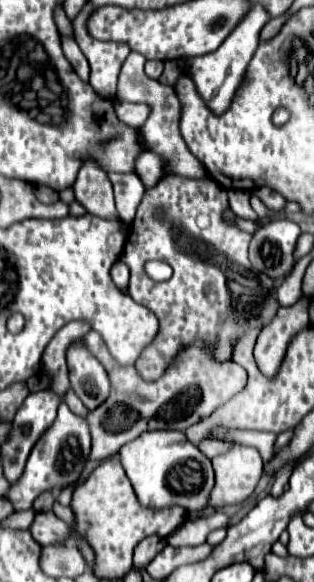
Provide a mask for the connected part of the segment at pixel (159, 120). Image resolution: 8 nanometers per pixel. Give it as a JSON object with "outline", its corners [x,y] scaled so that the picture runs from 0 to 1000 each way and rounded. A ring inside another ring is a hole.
{"outline":[[[478,146],[478,149],[433,149],[433,163],[414,167],[414,177],[465,177],[478,180],[478,198],[446,218],[446,232],[459,239],[459,256],[497,263],[522,277],[529,301],[573,301],[599,308],[656,308],[662,297],[650,284],[599,259],[586,239],[567,232],[567,198],[573,177],[548,149],[535,146]]]}

